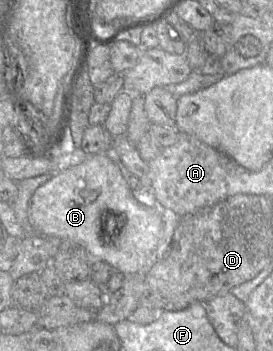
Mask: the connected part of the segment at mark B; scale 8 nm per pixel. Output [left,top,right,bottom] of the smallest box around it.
[29,154,165,275]

